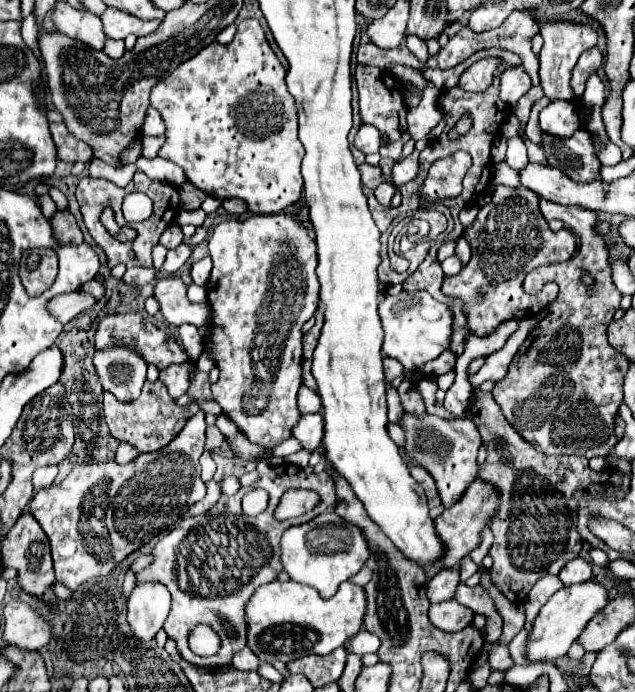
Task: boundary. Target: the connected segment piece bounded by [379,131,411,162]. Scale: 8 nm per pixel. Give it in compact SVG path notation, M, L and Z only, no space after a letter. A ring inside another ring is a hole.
M405 131L399 141L390 144L390 146L381 146L379 150L381 158L388 157L396 162L401 155L404 143L410 139L411 135L409 134L409 132Z

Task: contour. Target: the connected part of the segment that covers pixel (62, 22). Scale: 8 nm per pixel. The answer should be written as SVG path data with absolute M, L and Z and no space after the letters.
M59 2L53 12L53 22L69 38L89 44L95 50L103 50L103 44L107 40L103 32L103 22L97 16L93 16L89 10L81 12L69 6L67 2Z

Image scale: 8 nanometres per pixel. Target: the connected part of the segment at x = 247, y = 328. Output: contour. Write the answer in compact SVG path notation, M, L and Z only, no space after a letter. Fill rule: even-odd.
M255 214L247 220L227 220L217 224L209 238L209 252L213 258L213 270L207 282L207 300L213 310L213 336L205 346L211 350L213 360L221 370L219 380L211 386L213 398L223 408L223 414L227 414L251 442L275 448L293 436L293 426L301 418L297 408L297 390L303 384L301 326L319 306L319 280L315 274L317 248L313 236L297 226L297 220L291 214ZM297 264L301 264L301 268L291 268L287 276L279 278L283 266L289 270L289 266Z

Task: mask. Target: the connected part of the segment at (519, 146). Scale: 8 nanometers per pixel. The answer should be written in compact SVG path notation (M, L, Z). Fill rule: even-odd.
M520 137L509 138L507 140L507 156L505 156L505 162L513 170L517 170L517 172L521 172L529 164L529 160L527 160L527 148L525 148L525 142Z

